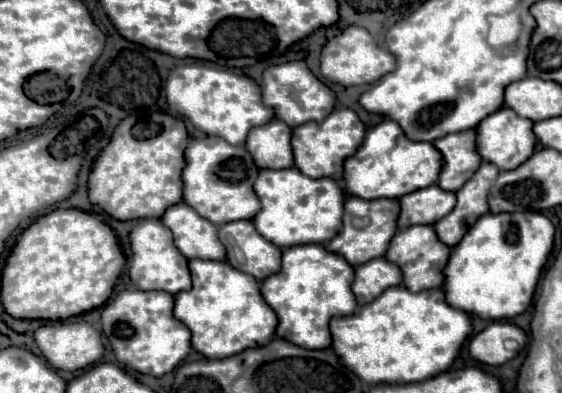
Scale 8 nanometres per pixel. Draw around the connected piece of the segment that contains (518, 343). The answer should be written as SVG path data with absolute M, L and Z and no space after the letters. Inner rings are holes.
M494 321L470 339L470 355L486 365L510 361L526 345L526 333L510 321Z

